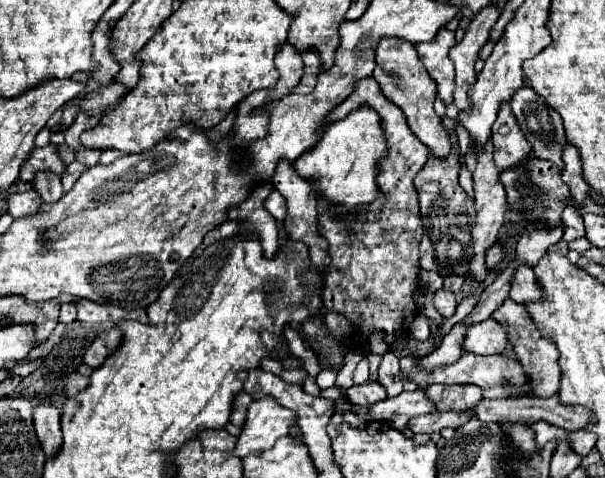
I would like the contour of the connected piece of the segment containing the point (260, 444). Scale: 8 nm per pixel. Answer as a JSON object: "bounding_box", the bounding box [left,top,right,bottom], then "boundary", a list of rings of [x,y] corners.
{"bounding_box":[235,398,297,458],"boundary":[[[261,398],[251,402],[245,424],[235,444],[235,456],[243,458],[251,452],[271,450],[275,440],[289,434],[289,428],[297,422],[293,410],[279,406],[275,398]]]}

